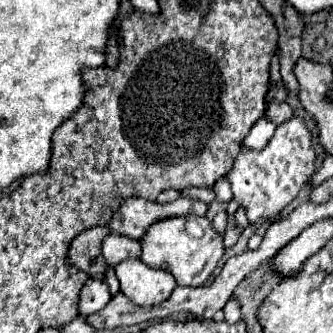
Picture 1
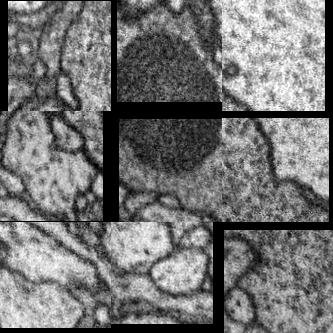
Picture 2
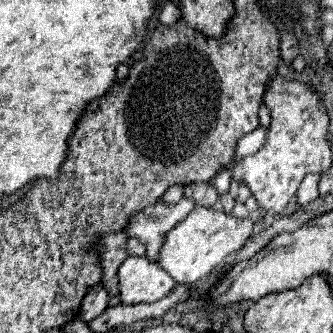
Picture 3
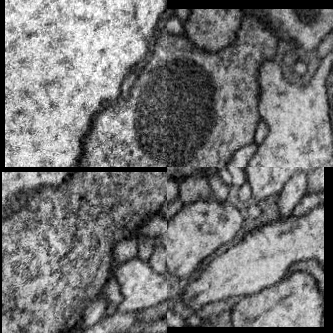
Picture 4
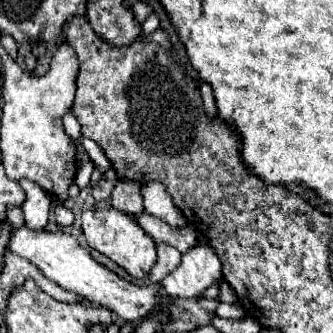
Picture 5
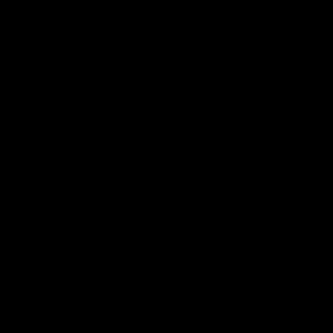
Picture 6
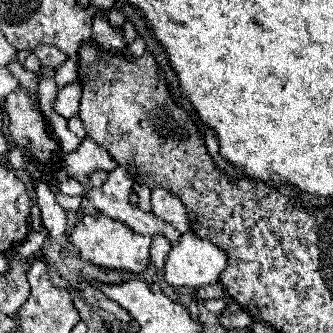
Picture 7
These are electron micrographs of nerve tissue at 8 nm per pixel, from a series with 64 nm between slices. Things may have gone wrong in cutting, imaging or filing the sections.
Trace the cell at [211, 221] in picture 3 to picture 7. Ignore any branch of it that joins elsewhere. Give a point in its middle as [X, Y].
[109, 245]

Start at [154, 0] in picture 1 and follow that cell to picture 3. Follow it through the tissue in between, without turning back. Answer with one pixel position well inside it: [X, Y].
[169, 14]

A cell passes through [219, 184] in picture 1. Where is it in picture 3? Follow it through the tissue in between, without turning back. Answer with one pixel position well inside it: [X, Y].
[221, 181]

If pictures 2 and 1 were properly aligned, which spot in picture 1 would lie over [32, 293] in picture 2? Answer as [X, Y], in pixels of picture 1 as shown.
[300, 298]

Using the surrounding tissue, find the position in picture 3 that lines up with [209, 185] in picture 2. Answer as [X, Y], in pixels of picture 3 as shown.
[131, 178]

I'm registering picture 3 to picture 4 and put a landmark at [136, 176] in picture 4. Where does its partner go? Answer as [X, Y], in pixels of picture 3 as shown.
[135, 171]

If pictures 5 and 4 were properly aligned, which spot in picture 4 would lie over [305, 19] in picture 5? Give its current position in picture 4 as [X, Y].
[31, 19]

